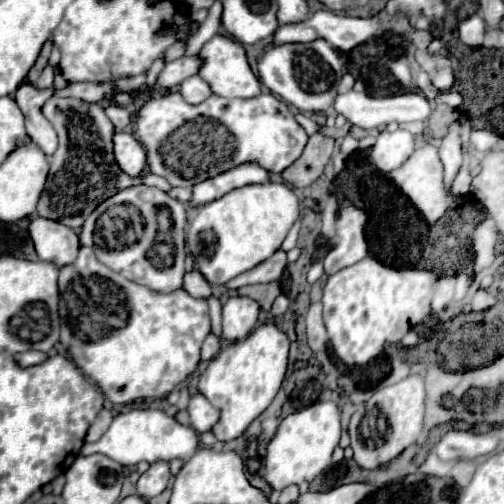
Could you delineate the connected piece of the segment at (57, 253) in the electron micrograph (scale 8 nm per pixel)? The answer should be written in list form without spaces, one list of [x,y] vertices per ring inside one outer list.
[[[34,218],[28,224],[28,234],[40,260],[54,262],[56,266],[74,262],[80,242],[76,232],[68,226],[62,226],[60,222],[48,218]]]

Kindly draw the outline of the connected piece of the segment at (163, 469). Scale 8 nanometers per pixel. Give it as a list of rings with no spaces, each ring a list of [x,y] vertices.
[[[164,460],[152,462],[150,468],[148,468],[148,470],[140,476],[140,480],[136,482],[138,494],[140,494],[142,498],[152,498],[154,494],[160,494],[160,492],[168,486],[168,480],[170,480],[168,462],[164,462]]]

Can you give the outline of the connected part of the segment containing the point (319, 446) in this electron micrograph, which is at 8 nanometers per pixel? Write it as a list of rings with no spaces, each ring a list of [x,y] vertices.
[[[314,402],[298,412],[288,414],[276,436],[270,440],[266,448],[266,464],[264,464],[264,480],[272,486],[272,490],[284,490],[286,486],[300,486],[302,480],[312,482],[332,458],[332,450],[340,440],[340,410],[334,402]]]

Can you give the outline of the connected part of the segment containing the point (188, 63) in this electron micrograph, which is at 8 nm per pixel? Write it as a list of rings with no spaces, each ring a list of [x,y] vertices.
[[[184,56],[184,58],[178,58],[174,62],[168,62],[166,68],[160,72],[154,90],[166,88],[166,86],[168,88],[170,86],[180,86],[186,78],[190,78],[190,76],[194,76],[198,72],[198,66],[200,66],[198,56]]]

